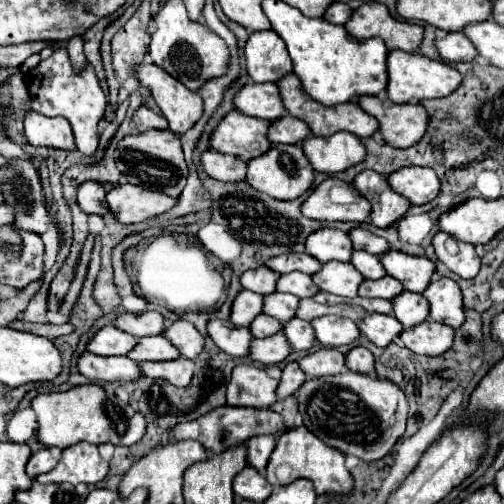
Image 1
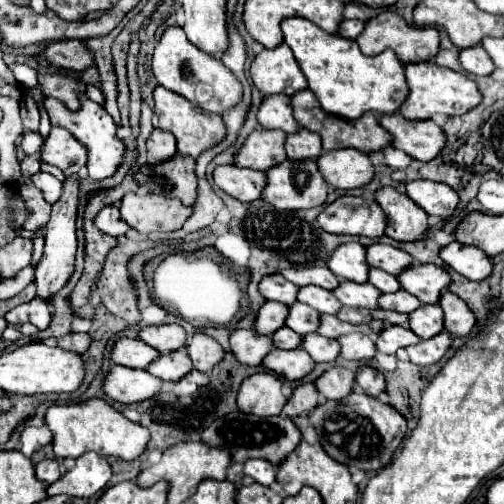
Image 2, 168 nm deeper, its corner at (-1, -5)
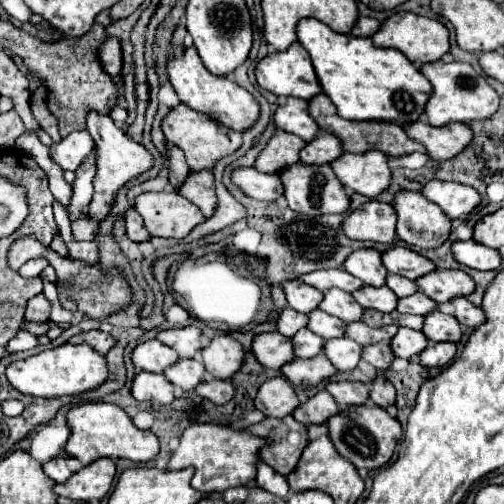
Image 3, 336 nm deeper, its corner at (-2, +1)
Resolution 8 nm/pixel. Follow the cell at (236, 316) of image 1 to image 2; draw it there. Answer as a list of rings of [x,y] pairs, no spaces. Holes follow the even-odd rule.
[[[267,301],[259,309],[259,315],[255,321],[255,331],[261,335],[273,335],[273,331],[277,331],[285,325],[285,315],[289,315],[289,307],[275,303],[275,301]]]

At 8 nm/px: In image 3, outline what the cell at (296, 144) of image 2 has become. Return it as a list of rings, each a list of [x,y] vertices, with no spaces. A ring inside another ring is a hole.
[[[320,131],[312,141],[308,141],[302,151],[300,151],[300,161],[306,165],[324,165],[334,161],[334,157],[340,157],[342,145],[340,141],[330,135]]]

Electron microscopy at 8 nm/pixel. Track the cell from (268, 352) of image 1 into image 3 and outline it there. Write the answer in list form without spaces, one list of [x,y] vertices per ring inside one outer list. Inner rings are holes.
[[[324,355],[310,359],[296,357],[290,363],[284,363],[280,371],[296,387],[314,387],[322,379],[330,379],[336,373],[334,365]]]

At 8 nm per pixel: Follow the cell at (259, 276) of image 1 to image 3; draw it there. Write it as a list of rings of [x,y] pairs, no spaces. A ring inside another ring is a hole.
[[[288,279],[282,283],[286,301],[292,309],[300,313],[310,313],[310,309],[318,307],[318,301],[322,301],[322,291],[298,281],[298,279]]]

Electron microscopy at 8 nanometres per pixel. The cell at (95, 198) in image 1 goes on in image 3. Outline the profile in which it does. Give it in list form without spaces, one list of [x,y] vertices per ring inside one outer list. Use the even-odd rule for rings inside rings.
[[[132,207],[126,209],[126,213],[124,213],[124,223],[126,223],[126,235],[128,235],[132,241],[146,241],[146,239],[150,239],[150,233],[144,229],[142,219],[138,217],[138,213],[136,213]]]

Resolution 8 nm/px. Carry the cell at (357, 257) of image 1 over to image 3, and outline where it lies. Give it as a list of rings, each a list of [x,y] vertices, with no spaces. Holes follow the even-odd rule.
[[[388,275],[386,277],[386,285],[398,295],[398,297],[406,297],[410,293],[414,293],[418,287],[414,281],[406,279],[406,277],[398,277],[398,275]]]

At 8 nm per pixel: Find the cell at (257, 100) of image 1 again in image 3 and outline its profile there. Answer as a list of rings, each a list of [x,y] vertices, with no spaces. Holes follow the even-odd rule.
[[[288,97],[282,105],[278,105],[274,113],[274,123],[282,131],[290,131],[304,141],[310,141],[318,133],[318,123],[308,115],[308,101],[298,97]]]

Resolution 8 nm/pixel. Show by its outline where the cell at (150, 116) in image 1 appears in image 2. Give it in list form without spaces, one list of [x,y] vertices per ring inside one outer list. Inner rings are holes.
[[[153,129],[151,137],[147,141],[147,149],[149,149],[149,163],[169,161],[177,153],[173,135],[171,133],[165,133],[161,129]]]

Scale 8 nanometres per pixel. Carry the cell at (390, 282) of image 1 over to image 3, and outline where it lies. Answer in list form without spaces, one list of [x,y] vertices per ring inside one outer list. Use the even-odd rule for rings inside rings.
[[[416,291],[414,295],[410,295],[410,297],[402,297],[402,299],[398,299],[398,311],[400,313],[414,313],[414,315],[426,315],[426,313],[430,313],[430,311],[434,311],[438,305],[430,299],[430,297],[426,297],[422,291]]]

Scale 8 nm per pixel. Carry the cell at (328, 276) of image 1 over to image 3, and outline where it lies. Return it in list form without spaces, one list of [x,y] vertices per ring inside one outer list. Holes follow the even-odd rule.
[[[362,285],[362,289],[356,289],[352,293],[352,297],[362,305],[362,307],[370,307],[382,313],[390,313],[396,309],[396,301],[398,297],[394,295],[392,289],[388,289],[386,285],[382,287],[370,287],[370,285]]]

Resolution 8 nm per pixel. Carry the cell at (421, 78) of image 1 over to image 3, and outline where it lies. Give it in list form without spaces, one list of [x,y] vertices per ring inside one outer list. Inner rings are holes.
[[[434,61],[420,65],[420,71],[432,83],[432,93],[424,107],[424,115],[430,125],[446,125],[450,121],[460,121],[460,123],[482,121],[498,109],[498,93],[468,63]]]

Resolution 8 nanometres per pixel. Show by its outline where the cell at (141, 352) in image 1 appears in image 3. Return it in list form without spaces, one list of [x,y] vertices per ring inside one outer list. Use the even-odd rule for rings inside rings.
[[[180,359],[164,371],[164,377],[170,383],[180,385],[184,391],[194,391],[198,381],[204,381],[206,369],[200,359]]]

